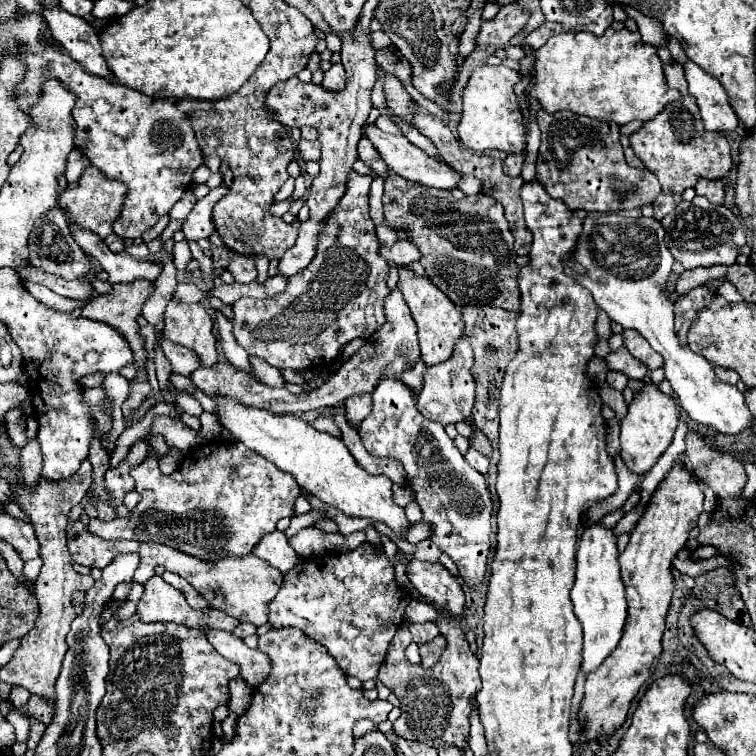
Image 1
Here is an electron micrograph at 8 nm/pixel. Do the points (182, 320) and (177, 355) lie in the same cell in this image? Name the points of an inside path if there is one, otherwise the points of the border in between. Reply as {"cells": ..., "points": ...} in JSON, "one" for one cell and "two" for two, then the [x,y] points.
{"cells":"two","points":[[162,332],[163,336],[171,342],[192,350],[196,354],[196,359],[199,359],[200,367]]}

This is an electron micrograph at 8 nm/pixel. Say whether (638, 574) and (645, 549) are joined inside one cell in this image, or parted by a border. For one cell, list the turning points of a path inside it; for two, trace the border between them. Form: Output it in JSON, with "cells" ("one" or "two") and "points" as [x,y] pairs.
{"cells":"one","points":[[641,562]]}

